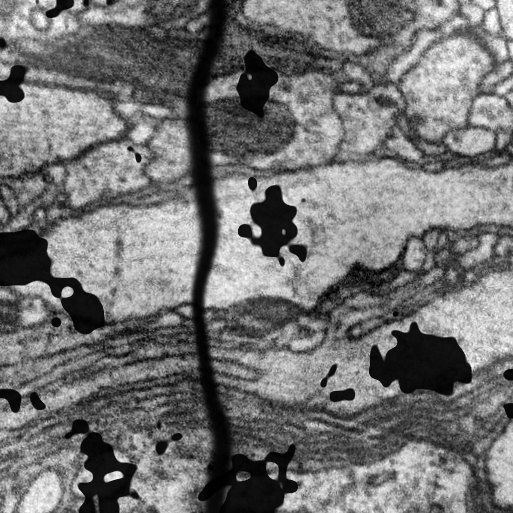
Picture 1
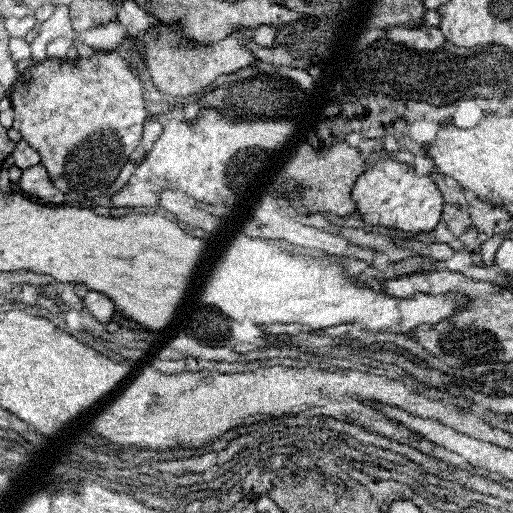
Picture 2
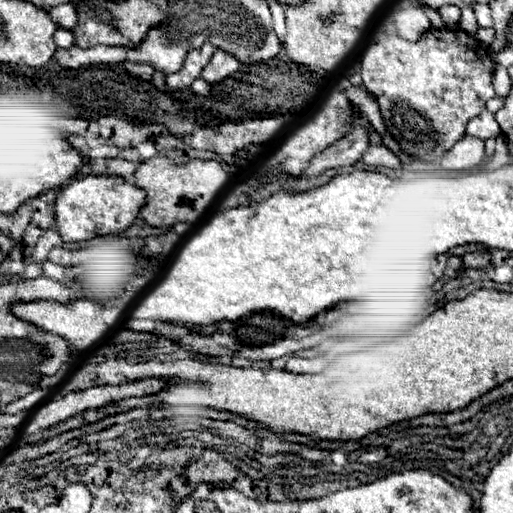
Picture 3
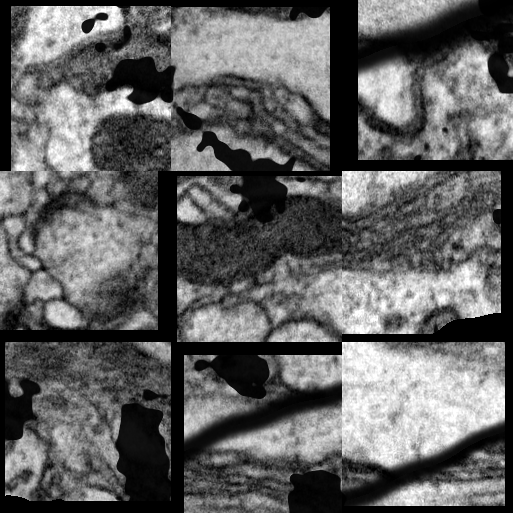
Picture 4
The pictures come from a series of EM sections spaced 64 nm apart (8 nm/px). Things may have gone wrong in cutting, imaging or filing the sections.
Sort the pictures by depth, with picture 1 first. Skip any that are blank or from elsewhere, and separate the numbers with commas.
1, 4, 3, 2

